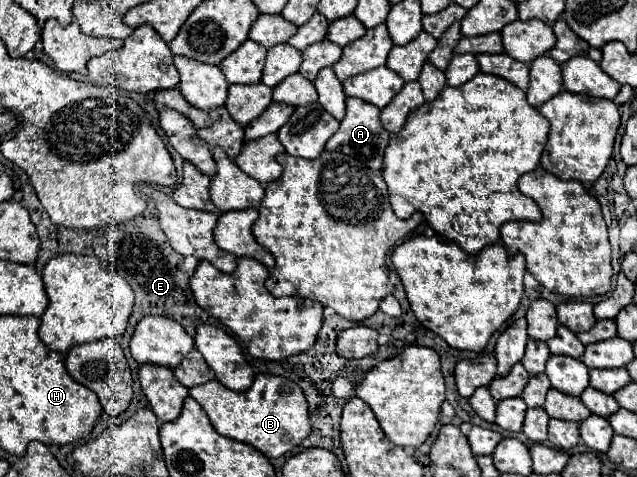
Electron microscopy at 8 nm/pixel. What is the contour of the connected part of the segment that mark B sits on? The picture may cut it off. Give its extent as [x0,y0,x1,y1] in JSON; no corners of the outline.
[190,374,310,460]

